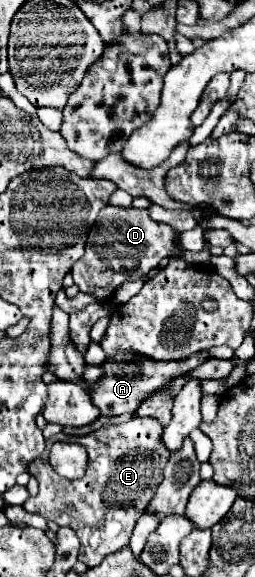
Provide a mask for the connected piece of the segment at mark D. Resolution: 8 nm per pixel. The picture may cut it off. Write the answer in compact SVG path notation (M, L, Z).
M107 205L99 211L97 221L93 223L85 255L73 265L73 279L81 293L89 293L103 303L113 297L117 287L125 281L135 281L145 277L151 269L155 269L165 257L183 257L185 249L179 243L181 233L175 233L173 227L157 223L149 217L147 209L121 209Z

